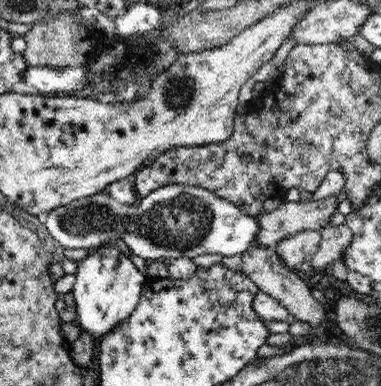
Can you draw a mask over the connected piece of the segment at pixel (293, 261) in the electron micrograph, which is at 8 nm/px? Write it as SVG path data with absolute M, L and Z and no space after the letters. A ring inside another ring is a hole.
M304 230L286 237L274 246L274 250L288 267L298 269L314 257L321 239L318 230Z

